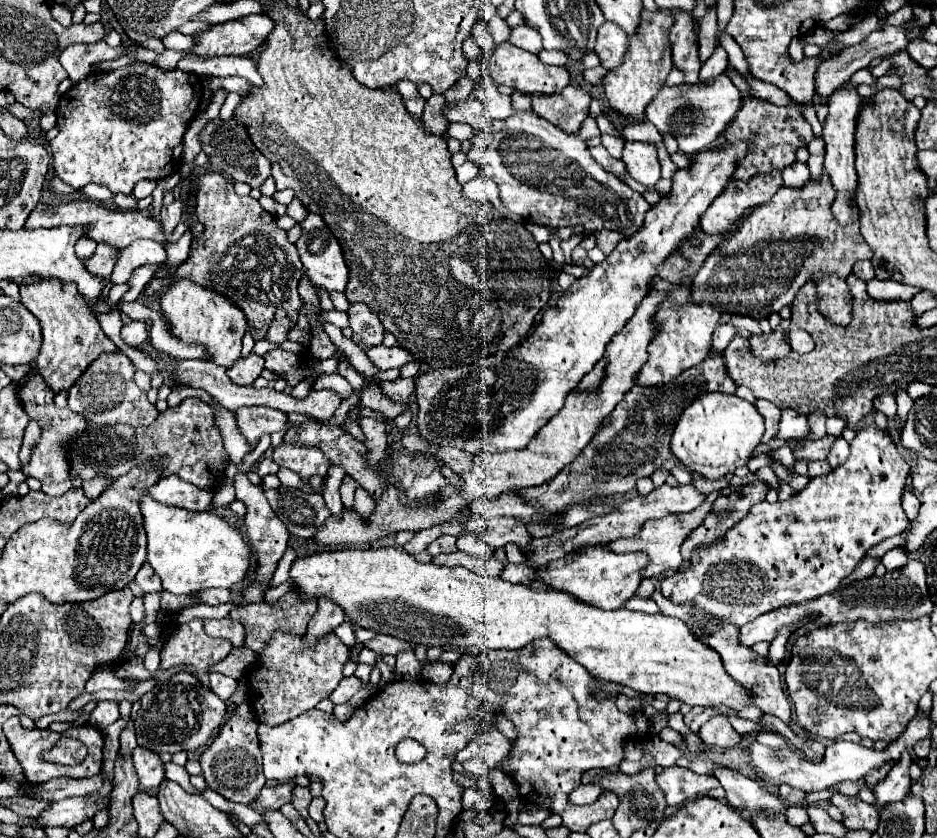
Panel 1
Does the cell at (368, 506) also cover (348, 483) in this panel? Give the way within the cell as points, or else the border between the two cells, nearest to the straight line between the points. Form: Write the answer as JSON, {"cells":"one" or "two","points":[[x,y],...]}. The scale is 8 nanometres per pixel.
{"cells":"two","points":[[353,507],[354,497],[358,485]]}

